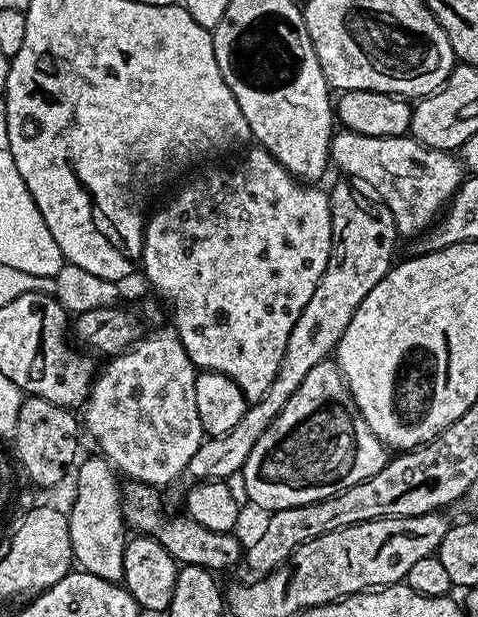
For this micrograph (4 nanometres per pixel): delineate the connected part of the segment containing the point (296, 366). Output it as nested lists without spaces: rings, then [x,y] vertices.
[[[346,183],[329,188],[332,217],[330,260],[324,269],[324,277],[320,277],[316,285],[316,293],[312,293],[312,301],[304,305],[304,313],[300,313],[296,325],[292,325],[292,333],[288,333],[288,349],[284,349],[284,361],[280,361],[280,369],[276,369],[276,381],[268,385],[268,393],[264,393],[260,401],[247,406],[243,419],[230,432],[203,438],[184,472],[190,481],[230,481],[233,475],[235,478],[241,472],[248,461],[248,453],[256,449],[256,441],[264,437],[268,425],[272,425],[280,409],[288,405],[304,377],[337,352],[340,337],[344,337],[344,329],[348,329],[348,321],[352,321],[352,313],[360,309],[360,301],[376,289],[395,262],[394,246],[400,242],[400,236],[392,213],[381,201],[375,201],[369,194],[361,195],[357,186]]]

